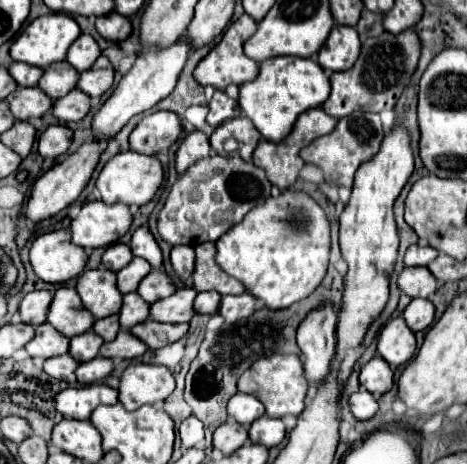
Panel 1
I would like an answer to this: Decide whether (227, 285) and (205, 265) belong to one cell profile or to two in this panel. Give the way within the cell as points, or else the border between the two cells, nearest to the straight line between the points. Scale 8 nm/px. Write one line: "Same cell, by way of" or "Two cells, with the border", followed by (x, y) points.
Same cell, by way of (215, 281)

